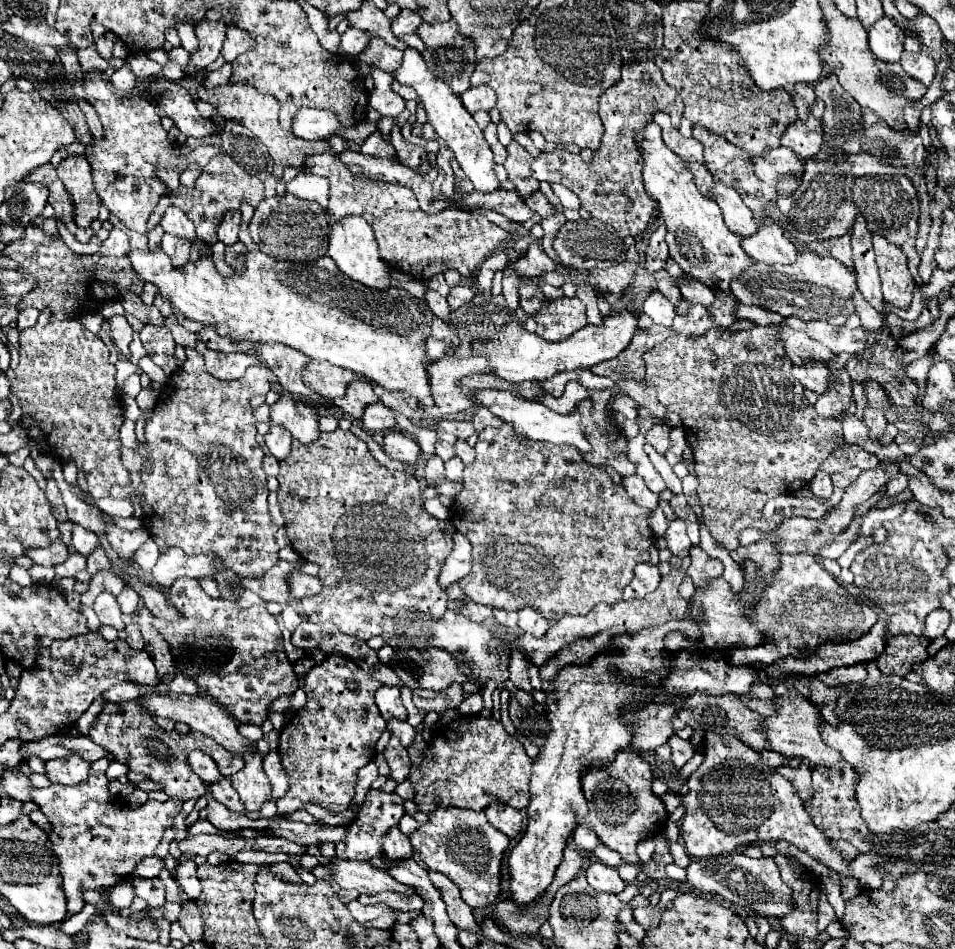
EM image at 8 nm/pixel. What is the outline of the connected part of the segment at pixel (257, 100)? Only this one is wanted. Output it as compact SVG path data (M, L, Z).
M239 82L239 84L225 84L225 86L215 86L211 90L207 90L203 84L197 90L199 100L205 102L213 102L213 106L217 106L219 114L223 116L223 120L235 120L243 126L247 126L269 150L271 158L275 160L275 166L279 166L281 170L287 166L299 166L305 162L305 158L312 154L321 154L327 150L329 144L322 141L299 140L297 136L293 136L289 130L283 130L279 126L279 102L273 96L265 96L261 94L257 88L249 86L249 82Z

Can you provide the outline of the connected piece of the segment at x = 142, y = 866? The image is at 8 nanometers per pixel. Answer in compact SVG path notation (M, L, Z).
M149 856L149 858L143 858L135 866L131 878L155 878L155 876L159 876L161 868L163 868L163 860L157 856Z

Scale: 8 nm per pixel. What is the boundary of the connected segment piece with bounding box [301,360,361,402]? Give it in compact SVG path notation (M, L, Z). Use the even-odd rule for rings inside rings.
M317 360L307 362L307 366L301 374L303 374L303 382L313 392L327 398L329 402L339 398L341 394L345 394L345 386L349 382L353 382L353 378L361 378L361 376L353 374L351 370L345 370L339 366L329 366L329 362L317 362Z

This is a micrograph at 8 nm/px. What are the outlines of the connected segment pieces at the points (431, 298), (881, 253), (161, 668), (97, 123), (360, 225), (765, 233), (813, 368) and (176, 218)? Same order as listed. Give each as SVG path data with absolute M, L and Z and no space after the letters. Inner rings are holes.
M427 290L425 292L425 302L427 302L427 306L431 308L431 312L435 316L439 316L445 322L449 320L449 304L447 304L447 300L441 294L437 294L435 290Z
M877 232L873 234L873 248L875 248L875 262L883 284L885 302L907 310L913 298L915 282L907 270L907 258L903 250Z
M141 608L137 620L139 620L139 626L141 626L143 640L145 640L145 650L151 656L151 660L155 662L159 678L167 676L169 680L173 680L173 676L177 674L177 670L173 666L173 654L171 654L169 644L163 638L157 638L157 630L153 630L153 624L151 624L153 614L147 608Z
M79 100L79 108L85 112L87 116L87 124L91 128L91 134L95 138L103 138L103 126L101 126L101 120L99 120L99 114L95 112L95 108L87 102L87 100Z
M349 216L341 224L333 224L333 228L329 232L329 252L327 254L335 260L337 268L343 274L347 274L349 278L353 278L355 282L361 282L361 284L365 284L369 288L377 288L377 290L387 290L391 286L387 264L381 262L381 258L379 258L373 228L367 224L365 218Z
M775 222L769 226L761 226L755 234L743 238L741 248L753 260L761 260L767 264L789 264L789 258L797 256L795 244Z
M809 362L805 366L793 366L793 376L815 394L823 394L829 388L829 370L823 362Z
M169 206L167 214L163 216L161 220L161 226L165 228L165 232L189 242L189 244L199 244L199 254L207 256L207 252L211 252L211 244L207 244L205 240L201 240L197 234L195 234L195 226L193 222L175 206Z

